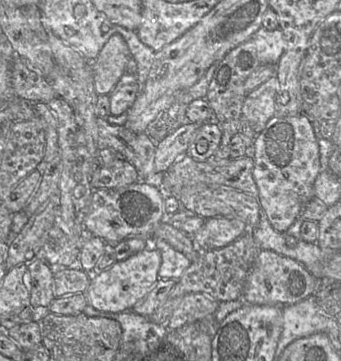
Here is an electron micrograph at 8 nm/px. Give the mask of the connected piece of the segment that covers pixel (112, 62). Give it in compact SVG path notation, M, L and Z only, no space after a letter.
M114 34L91 61L94 88L97 94L109 95L126 73L131 53L122 36Z

